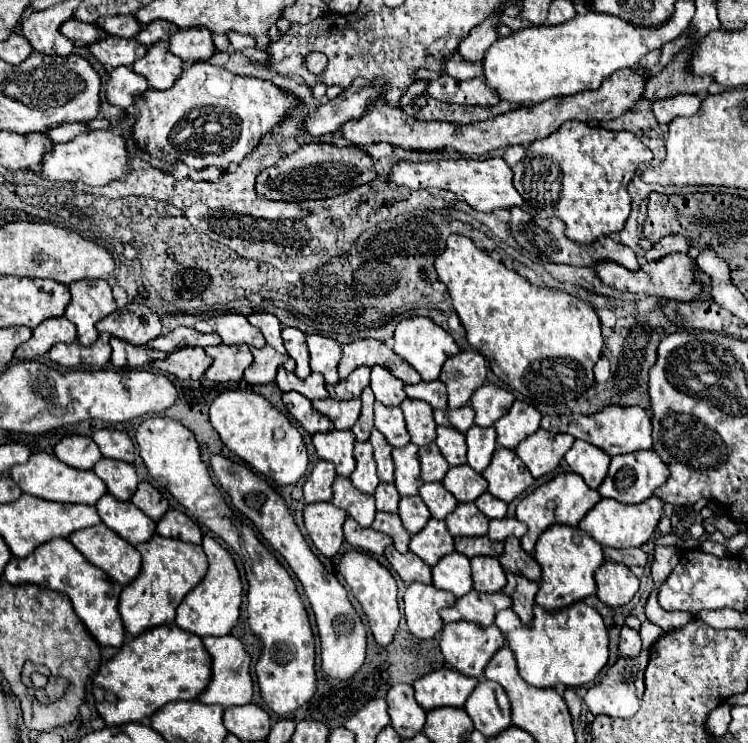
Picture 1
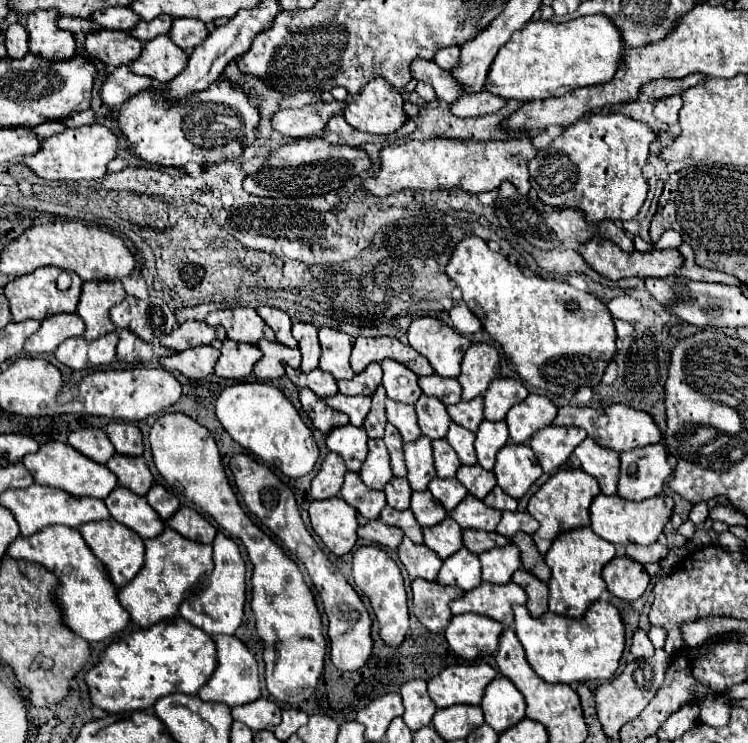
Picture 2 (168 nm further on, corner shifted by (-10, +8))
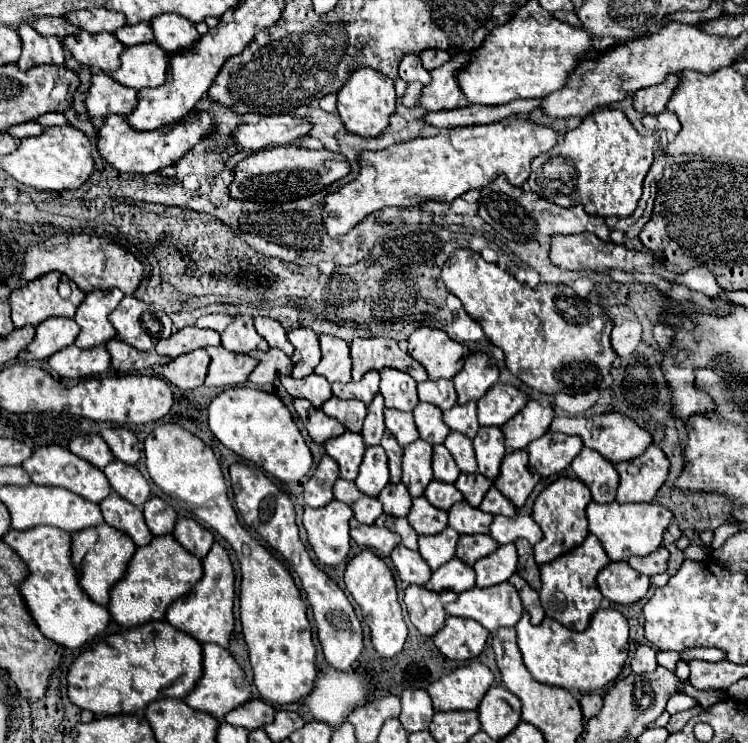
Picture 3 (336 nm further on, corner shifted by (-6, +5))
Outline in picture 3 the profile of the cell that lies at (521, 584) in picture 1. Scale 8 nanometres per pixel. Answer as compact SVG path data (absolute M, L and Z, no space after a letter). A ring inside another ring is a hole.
M513 574L509 578L509 582L519 590L519 596L523 600L523 608L531 614L531 624L541 624L545 614L543 614L543 608L539 604L539 594L519 574Z

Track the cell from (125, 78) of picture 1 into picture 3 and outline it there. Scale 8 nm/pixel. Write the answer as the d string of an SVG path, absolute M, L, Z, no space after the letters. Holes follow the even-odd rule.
M99 72L91 80L87 94L87 112L91 116L109 116L109 114L131 114L137 104L137 90L127 88L113 80L111 76Z

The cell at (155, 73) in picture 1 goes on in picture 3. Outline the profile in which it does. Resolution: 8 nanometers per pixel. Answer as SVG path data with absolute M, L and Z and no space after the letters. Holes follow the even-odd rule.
M155 42L131 46L121 56L121 66L111 74L117 82L129 88L157 88L167 78L169 54Z

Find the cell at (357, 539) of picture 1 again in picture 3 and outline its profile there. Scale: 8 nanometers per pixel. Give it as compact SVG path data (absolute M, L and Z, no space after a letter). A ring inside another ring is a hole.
M355 518L351 520L351 538L359 544L359 546L367 546L373 550L379 550L383 556L389 556L391 550L395 548L395 544L399 544L399 534L387 530L387 528L379 528L379 526L365 526L359 524Z

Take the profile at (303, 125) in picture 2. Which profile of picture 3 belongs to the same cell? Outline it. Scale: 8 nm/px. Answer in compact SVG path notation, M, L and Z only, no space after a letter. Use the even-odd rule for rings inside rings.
M277 114L277 116L261 116L255 124L243 124L233 134L233 142L239 150L261 150L267 146L285 146L297 144L297 140L311 130L309 118L297 118L291 114Z

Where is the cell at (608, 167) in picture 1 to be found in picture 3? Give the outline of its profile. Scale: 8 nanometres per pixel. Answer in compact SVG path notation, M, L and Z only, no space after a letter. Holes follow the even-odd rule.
M609 108L599 110L585 116L583 122L575 130L569 130L561 142L533 160L527 184L531 192L557 206L571 208L581 204L587 214L627 218L633 214L641 198L643 178L651 168L655 144L657 136L641 136L623 112Z

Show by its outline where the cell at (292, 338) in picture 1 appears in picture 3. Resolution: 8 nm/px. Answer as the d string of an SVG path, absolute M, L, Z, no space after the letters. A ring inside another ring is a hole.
M295 328L295 330L289 330L289 342L295 346L295 352L291 356L293 360L291 376L305 378L307 374L313 374L315 366L321 360L317 334L311 328Z

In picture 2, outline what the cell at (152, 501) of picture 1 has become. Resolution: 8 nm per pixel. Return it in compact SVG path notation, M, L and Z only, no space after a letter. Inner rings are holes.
M153 485L151 491L147 493L147 501L149 505L157 511L159 519L165 523L169 517L175 515L175 511L179 509L179 499L167 491L163 485Z

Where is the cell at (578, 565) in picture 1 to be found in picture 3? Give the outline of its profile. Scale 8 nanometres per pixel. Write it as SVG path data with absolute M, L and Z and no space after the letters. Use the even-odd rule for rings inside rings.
M591 534L577 548L543 564L541 566L543 586L539 590L539 596L541 596L541 606L543 606L545 614L549 618L555 618L557 622L561 622L563 626L567 626L571 630L585 630L593 612L599 608L599 604L603 600L595 578L605 564L609 564L609 556L605 554L601 542Z

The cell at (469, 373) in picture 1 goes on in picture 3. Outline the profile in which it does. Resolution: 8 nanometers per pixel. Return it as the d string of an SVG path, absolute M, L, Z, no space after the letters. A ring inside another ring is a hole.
M485 352L469 354L463 364L463 370L453 380L459 396L457 402L467 404L471 400L479 400L497 380L499 368L493 358L489 358Z

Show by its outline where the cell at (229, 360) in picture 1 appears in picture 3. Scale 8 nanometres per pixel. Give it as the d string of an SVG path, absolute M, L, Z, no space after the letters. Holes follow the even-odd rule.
M209 346L207 352L211 356L209 374L205 378L207 386L217 386L217 388L241 386L247 382L247 376L257 366L257 360L253 356L227 352L223 346L217 348Z

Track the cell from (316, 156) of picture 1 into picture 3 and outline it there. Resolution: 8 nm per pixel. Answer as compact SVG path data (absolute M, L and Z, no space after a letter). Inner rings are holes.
M273 146L247 156L233 168L235 178L229 186L229 194L239 200L255 200L255 202L297 200L325 190L329 184L347 176L349 170L351 170L349 162L339 152L331 152L325 148L311 150L301 146Z

